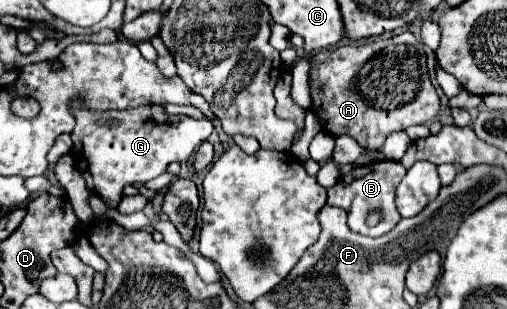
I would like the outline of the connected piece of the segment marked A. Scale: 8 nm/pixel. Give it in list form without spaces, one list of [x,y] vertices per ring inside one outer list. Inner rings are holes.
[[[401,33],[397,37],[391,37],[391,39],[377,39],[377,41],[371,41],[367,45],[361,45],[361,47],[337,47],[337,49],[325,49],[325,51],[319,51],[317,55],[313,55],[309,59],[309,89],[311,89],[311,99],[313,99],[313,113],[319,117],[319,123],[321,127],[331,133],[331,135],[351,135],[361,147],[367,147],[367,149],[381,149],[383,147],[383,141],[387,139],[389,133],[393,131],[403,131],[407,129],[409,125],[419,125],[419,123],[427,123],[427,121],[433,121],[439,113],[439,95],[435,91],[435,87],[431,85],[431,79],[429,79],[429,71],[427,71],[427,59],[425,59],[425,49],[423,49],[423,43],[413,35],[413,33]]]

